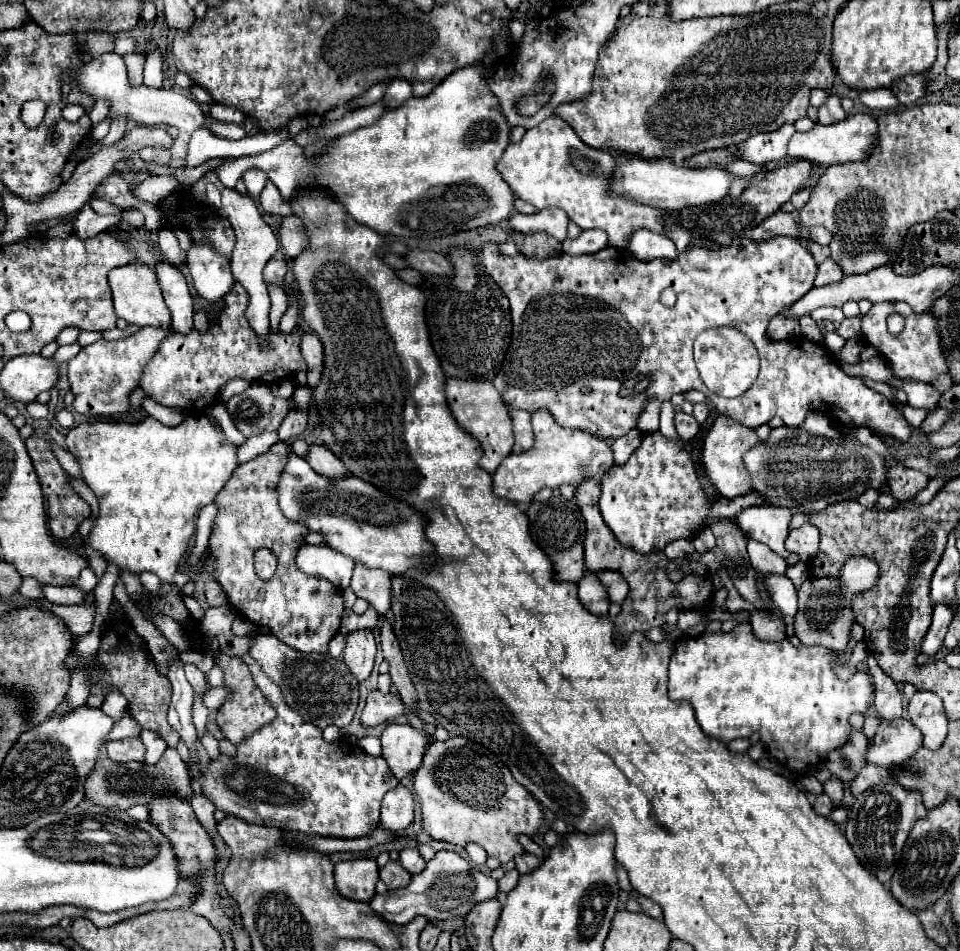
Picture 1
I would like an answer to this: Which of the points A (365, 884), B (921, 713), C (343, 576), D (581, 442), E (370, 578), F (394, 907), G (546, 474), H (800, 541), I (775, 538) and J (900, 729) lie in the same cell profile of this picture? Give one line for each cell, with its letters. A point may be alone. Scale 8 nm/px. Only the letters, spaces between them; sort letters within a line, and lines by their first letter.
A
B
C
D G
E
F
H
I
J

